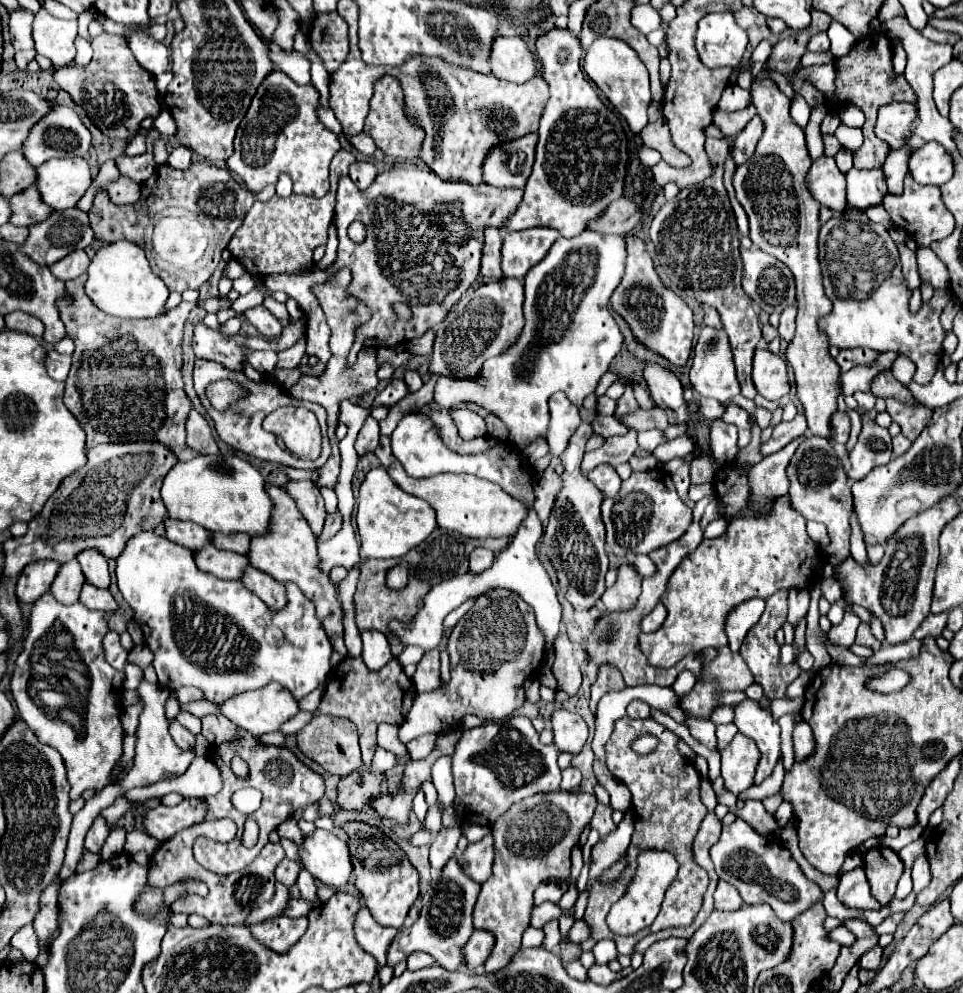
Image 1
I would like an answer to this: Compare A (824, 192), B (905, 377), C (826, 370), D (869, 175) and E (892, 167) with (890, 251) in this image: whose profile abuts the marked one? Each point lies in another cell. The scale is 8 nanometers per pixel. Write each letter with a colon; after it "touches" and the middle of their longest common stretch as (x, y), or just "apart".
A: touches (839, 211)
B: touches (911, 361)
C: touches (823, 289)
D: touches (856, 209)
E: apart

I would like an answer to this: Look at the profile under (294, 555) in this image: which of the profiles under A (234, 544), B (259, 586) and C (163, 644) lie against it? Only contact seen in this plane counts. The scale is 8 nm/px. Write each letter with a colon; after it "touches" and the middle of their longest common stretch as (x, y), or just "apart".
A: touches (249, 545)
B: touches (266, 573)
C: touches (315, 610)

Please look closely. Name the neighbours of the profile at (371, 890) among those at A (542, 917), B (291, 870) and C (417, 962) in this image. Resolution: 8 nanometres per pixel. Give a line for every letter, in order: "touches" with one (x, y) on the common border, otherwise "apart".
A: apart
B: apart
C: apart

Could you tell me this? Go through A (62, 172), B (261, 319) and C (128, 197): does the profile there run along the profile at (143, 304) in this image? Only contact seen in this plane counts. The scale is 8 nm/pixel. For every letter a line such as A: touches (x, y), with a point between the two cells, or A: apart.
A: apart
B: apart
C: apart

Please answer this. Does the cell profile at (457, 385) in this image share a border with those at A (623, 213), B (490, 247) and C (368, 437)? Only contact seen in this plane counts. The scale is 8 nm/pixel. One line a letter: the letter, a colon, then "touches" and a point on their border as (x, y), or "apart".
A: touches (609, 233)
B: apart
C: apart

